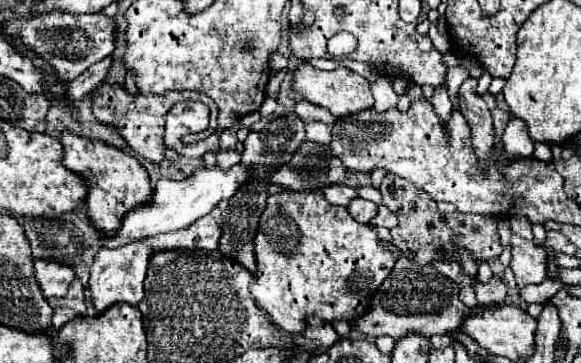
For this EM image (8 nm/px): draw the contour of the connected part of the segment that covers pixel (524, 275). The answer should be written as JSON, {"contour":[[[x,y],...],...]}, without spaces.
{"contour":[[[519,235],[511,237],[511,269],[515,273],[517,285],[543,283],[547,279],[547,253],[539,249],[533,241],[527,241]]]}

